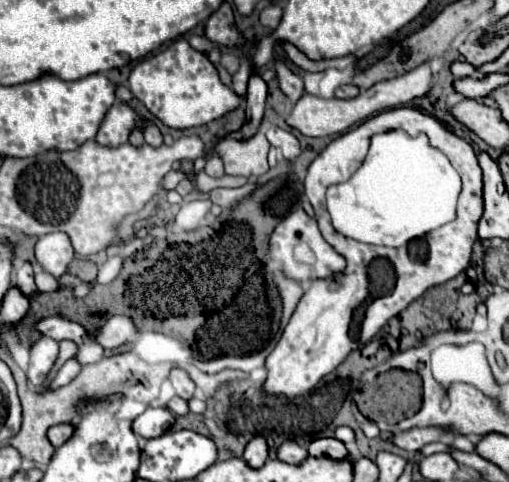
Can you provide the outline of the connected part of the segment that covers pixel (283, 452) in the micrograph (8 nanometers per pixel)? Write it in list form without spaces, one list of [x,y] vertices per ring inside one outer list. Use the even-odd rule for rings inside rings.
[[[285,440],[279,448],[277,448],[277,458],[281,462],[289,462],[289,464],[297,464],[297,462],[303,462],[307,458],[307,450],[293,442],[293,440]]]

